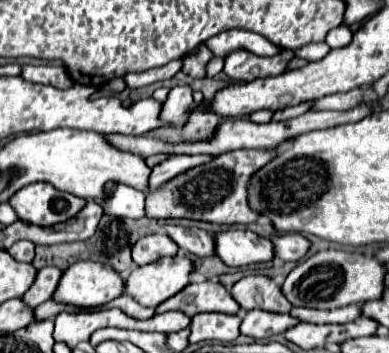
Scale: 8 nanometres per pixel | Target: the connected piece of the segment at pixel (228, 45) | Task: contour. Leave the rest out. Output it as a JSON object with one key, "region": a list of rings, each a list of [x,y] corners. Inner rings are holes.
{"region":[[[232,29],[212,36],[212,40],[206,40],[206,46],[214,56],[226,58],[234,50],[248,50],[256,56],[272,56],[280,52],[278,46],[274,46],[270,40],[266,40],[260,34],[241,29]]]}

